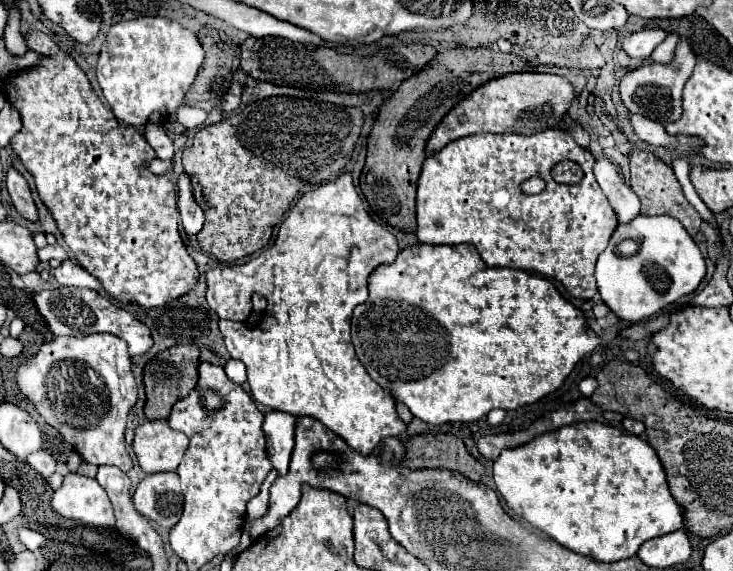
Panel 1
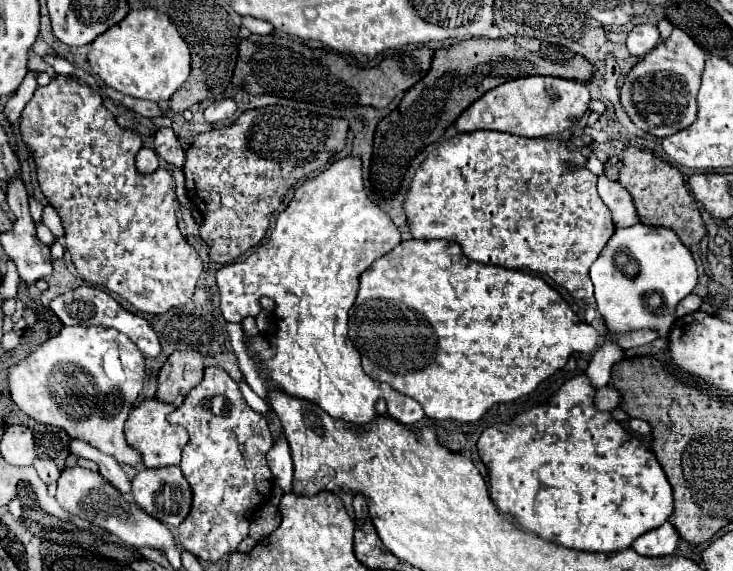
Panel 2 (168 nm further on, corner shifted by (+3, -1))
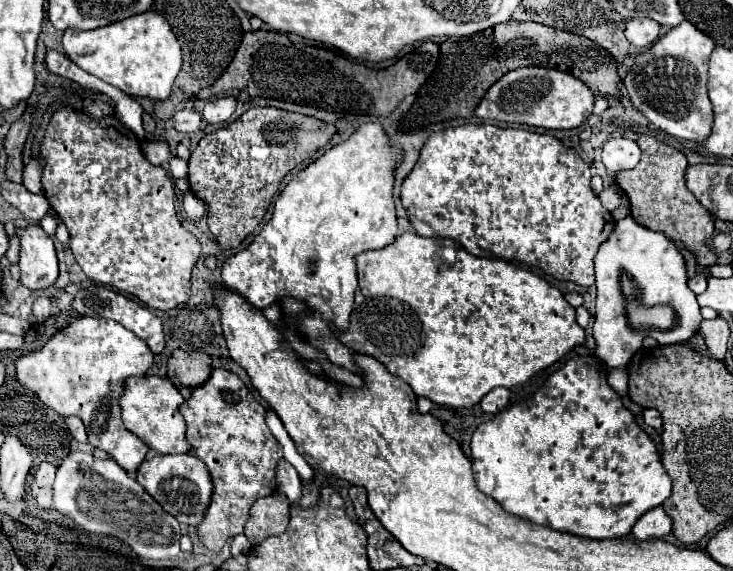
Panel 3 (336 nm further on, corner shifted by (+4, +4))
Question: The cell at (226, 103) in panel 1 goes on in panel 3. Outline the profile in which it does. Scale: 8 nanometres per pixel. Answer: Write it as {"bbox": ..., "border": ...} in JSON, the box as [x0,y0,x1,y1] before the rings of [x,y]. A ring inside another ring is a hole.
{"bbox":[203,97,235,123],"border":[[[219,97],[215,101],[209,101],[203,109],[203,119],[207,123],[225,123],[233,115],[235,105],[235,97]]]}

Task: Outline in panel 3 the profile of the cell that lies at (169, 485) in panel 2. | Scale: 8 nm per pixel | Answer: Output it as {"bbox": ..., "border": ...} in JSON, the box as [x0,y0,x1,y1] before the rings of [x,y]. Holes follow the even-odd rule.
{"bbox":[135,453,213,527],"border":[[[191,453],[153,455],[151,459],[141,463],[135,477],[147,489],[147,493],[151,493],[151,497],[155,497],[155,501],[159,501],[159,505],[179,523],[197,527],[203,521],[213,495],[213,479],[207,465],[199,457]]]}

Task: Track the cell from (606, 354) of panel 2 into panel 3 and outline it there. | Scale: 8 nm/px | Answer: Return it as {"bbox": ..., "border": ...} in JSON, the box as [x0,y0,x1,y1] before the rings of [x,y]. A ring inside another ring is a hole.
{"bbox":[593,217,701,367],"border":[[[627,217],[627,219],[623,219],[623,221],[617,221],[615,223],[615,229],[613,229],[613,233],[609,235],[609,239],[601,245],[601,249],[599,249],[599,253],[597,253],[597,257],[595,257],[595,275],[597,275],[597,299],[595,299],[595,325],[593,325],[593,335],[595,335],[595,341],[597,341],[597,347],[595,347],[595,353],[597,353],[597,357],[601,359],[601,361],[605,361],[607,363],[607,367],[623,367],[623,365],[627,365],[629,361],[631,361],[631,357],[641,349],[641,345],[643,345],[643,339],[649,335],[649,337],[653,337],[653,339],[657,339],[659,341],[659,345],[673,345],[673,343],[685,343],[685,341],[689,341],[697,331],[699,331],[699,323],[701,323],[701,307],[699,307],[699,303],[697,303],[697,297],[695,297],[695,293],[687,287],[687,273],[685,273],[685,259],[683,259],[683,255],[679,253],[679,249],[673,245],[673,241],[671,239],[667,239],[663,233],[655,233],[655,231],[651,231],[651,229],[647,229],[647,227],[643,227],[643,225],[639,225],[639,223],[635,223],[631,217]],[[623,275],[629,275],[631,277],[631,281],[633,281],[633,291],[635,291],[635,295],[637,297],[645,297],[643,301],[639,301],[639,303],[643,303],[643,305],[669,305],[673,311],[675,311],[675,315],[677,315],[677,325],[673,327],[673,329],[667,329],[667,331],[657,331],[657,329],[643,329],[643,331],[633,331],[631,329],[631,325],[629,325],[629,321],[627,321],[627,317],[625,317],[625,297],[623,297],[623,293],[621,293],[621,277]]]}

